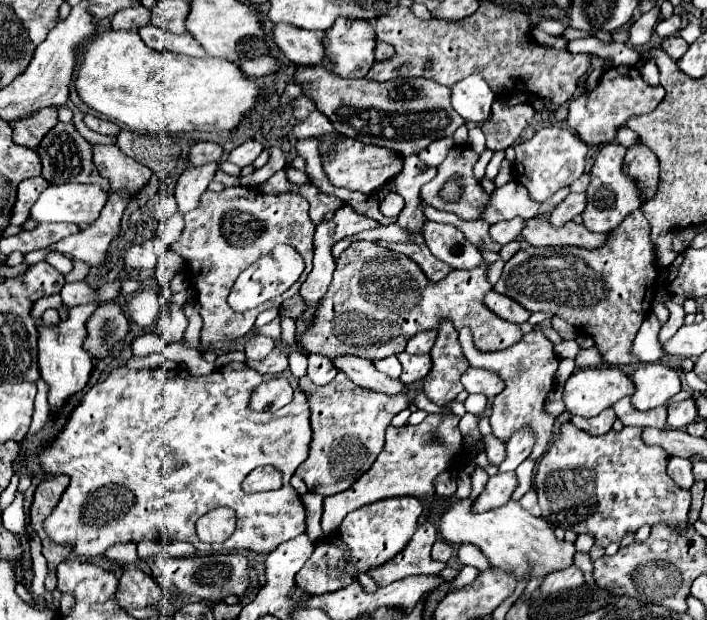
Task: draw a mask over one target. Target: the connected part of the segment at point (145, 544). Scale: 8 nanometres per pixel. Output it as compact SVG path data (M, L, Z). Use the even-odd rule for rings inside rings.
M140 541L140 543L136 543L136 551L138 551L138 557L144 559L144 557L148 557L148 555L158 555L158 553L162 553L164 547L162 547L162 543L158 543L158 541Z

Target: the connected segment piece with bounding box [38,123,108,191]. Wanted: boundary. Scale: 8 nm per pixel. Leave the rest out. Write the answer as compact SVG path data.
M58 123L54 129L48 131L48 135L42 139L38 147L38 155L42 159L42 175L52 183L98 183L108 191L108 181L98 175L94 163L92 163L92 145L76 131L72 123Z

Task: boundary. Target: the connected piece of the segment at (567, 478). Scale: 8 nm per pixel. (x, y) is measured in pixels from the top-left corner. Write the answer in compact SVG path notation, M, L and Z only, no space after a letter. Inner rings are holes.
M566 421L560 425L558 435L554 435L548 451L542 455L542 461L538 461L536 467L534 485L542 517L554 525L560 525L560 519L564 519L564 527L576 533L594 533L600 547L606 547L612 541L622 541L626 533L636 531L644 523L656 525L666 521L672 529L682 533L688 521L690 489L678 489L678 485L674 485L672 477L666 473L668 459L670 457L662 447L646 445L642 441L640 427L624 427L620 433L608 431L606 435L596 437Z

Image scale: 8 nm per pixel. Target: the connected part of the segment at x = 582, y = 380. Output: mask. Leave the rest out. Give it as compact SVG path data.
M586 367L578 369L570 375L570 379L564 385L564 405L570 415L580 415L580 417L594 417L606 407L612 407L618 399L632 395L634 393L634 383L626 373L622 373L618 367Z

